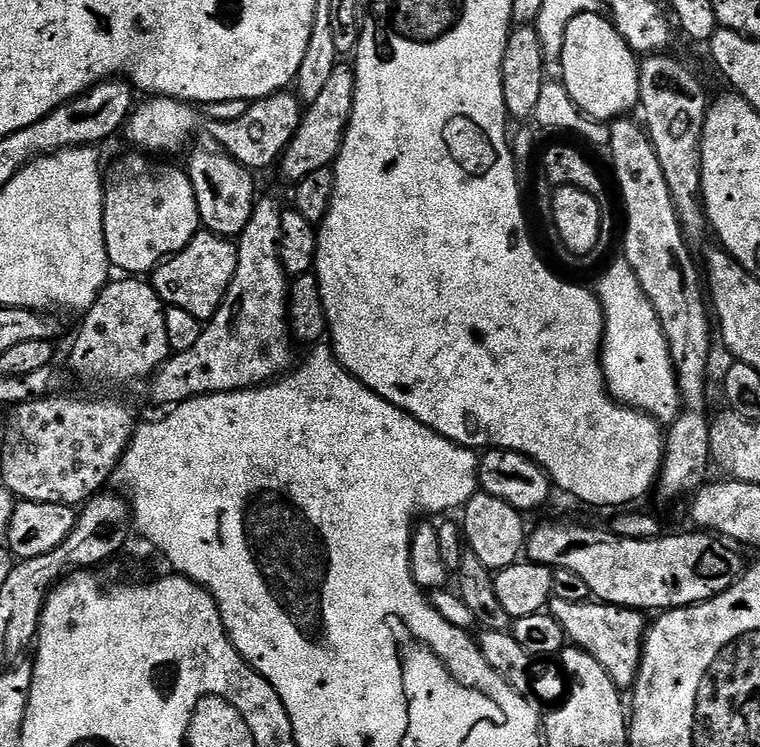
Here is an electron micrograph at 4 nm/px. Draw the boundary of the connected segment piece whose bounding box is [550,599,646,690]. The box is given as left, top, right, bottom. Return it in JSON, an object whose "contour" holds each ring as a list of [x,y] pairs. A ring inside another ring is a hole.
{"contour":[[[557,599],[551,601],[550,611],[562,626],[565,637],[575,647],[593,656],[598,666],[602,666],[602,670],[610,674],[616,688],[628,690],[635,685],[640,659],[644,653],[645,613],[634,608],[619,608],[613,604],[571,604]]]}

